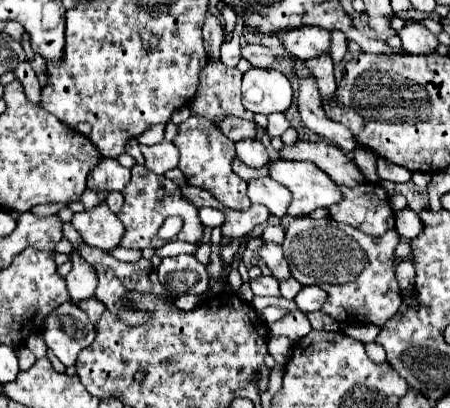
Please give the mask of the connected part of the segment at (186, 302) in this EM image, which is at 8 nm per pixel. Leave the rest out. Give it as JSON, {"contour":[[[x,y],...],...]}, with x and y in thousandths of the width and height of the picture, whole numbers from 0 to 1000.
{"contour":[[[407,723],[407,728],[389,733],[389,748],[393,748],[393,757],[402,757],[402,762],[424,762],[424,757],[433,757],[442,743],[447,743],[447,733],[442,733],[442,728],[429,728],[429,723]]]}

